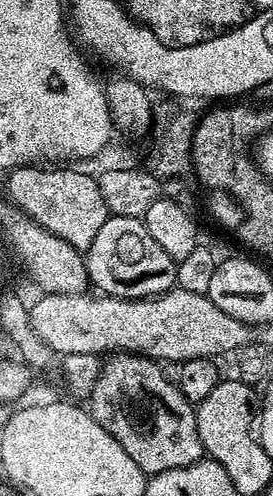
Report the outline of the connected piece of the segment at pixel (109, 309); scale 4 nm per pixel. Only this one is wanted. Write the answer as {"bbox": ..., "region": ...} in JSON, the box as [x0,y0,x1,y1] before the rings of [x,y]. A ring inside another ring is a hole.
{"bbox":[29,287,252,364],"region":[[[175,287],[165,294],[157,294],[154,298],[112,298],[83,292],[42,294],[39,299],[38,303],[33,303],[29,307],[34,333],[40,336],[45,345],[61,356],[68,354],[98,356],[101,355],[101,350],[106,350],[105,352],[141,354],[144,358],[155,359],[162,364],[167,364],[166,362],[181,364],[190,359],[223,357],[250,342],[252,338],[251,327],[221,311],[205,294],[184,291],[180,287]]]}

